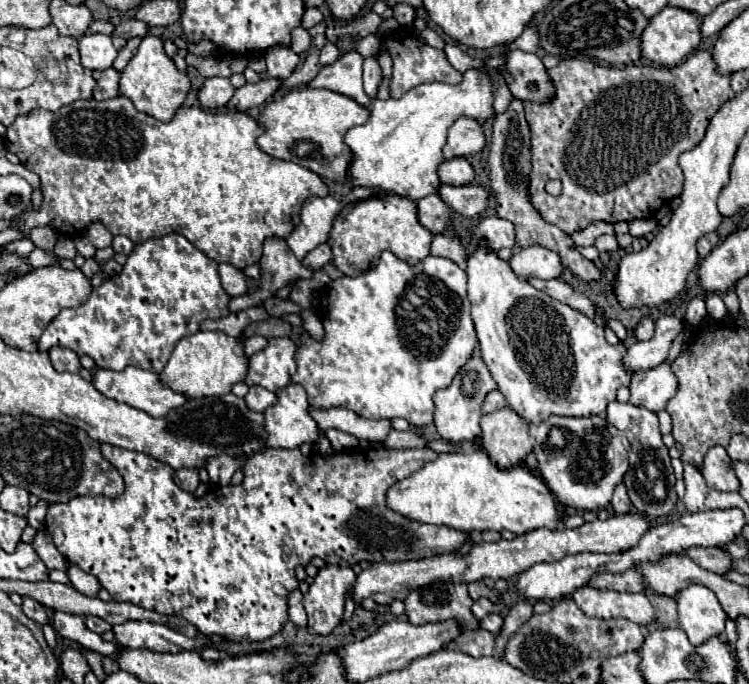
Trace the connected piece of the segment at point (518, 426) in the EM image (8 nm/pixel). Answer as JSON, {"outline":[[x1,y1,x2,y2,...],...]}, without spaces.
{"outline":[[507,406,481,418,481,444,499,468,513,468,523,464,535,438,529,434,527,422]]}

